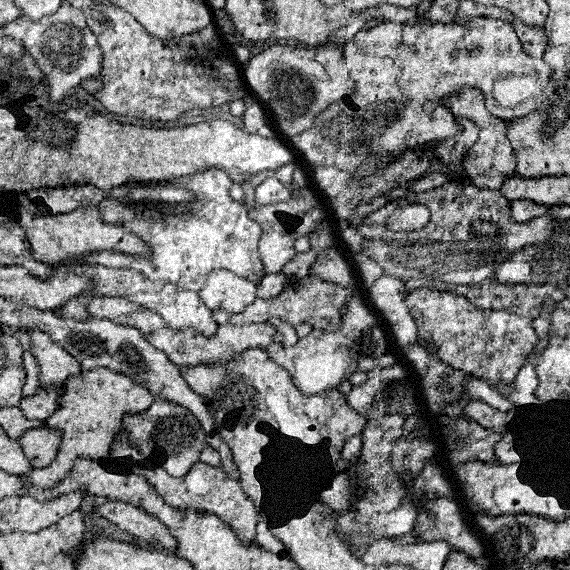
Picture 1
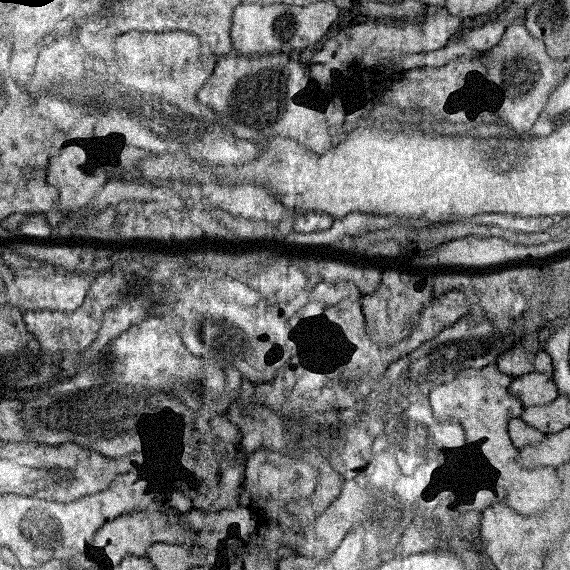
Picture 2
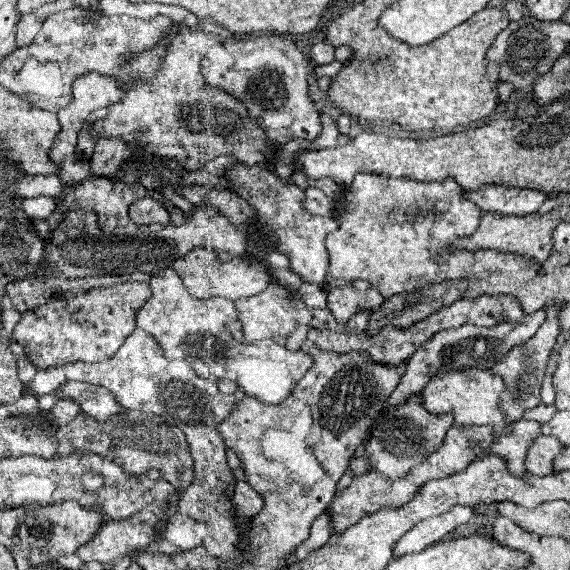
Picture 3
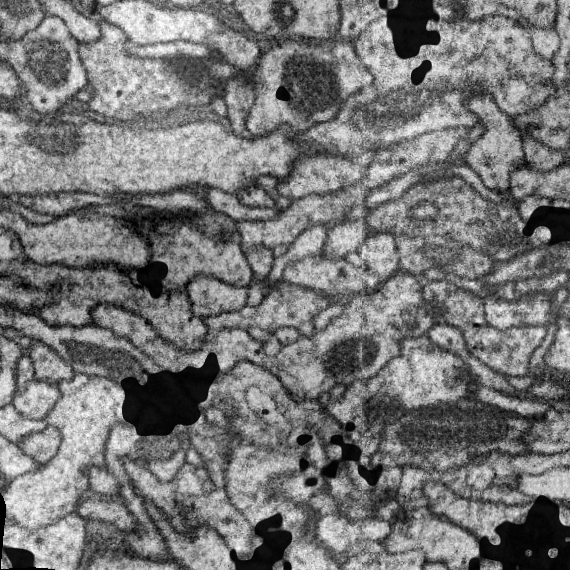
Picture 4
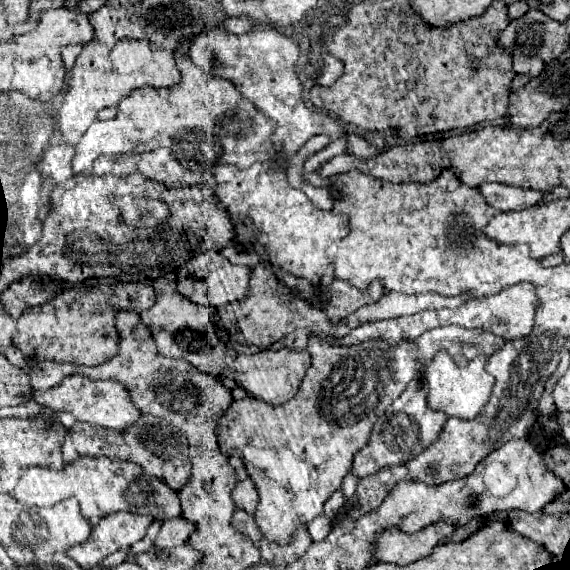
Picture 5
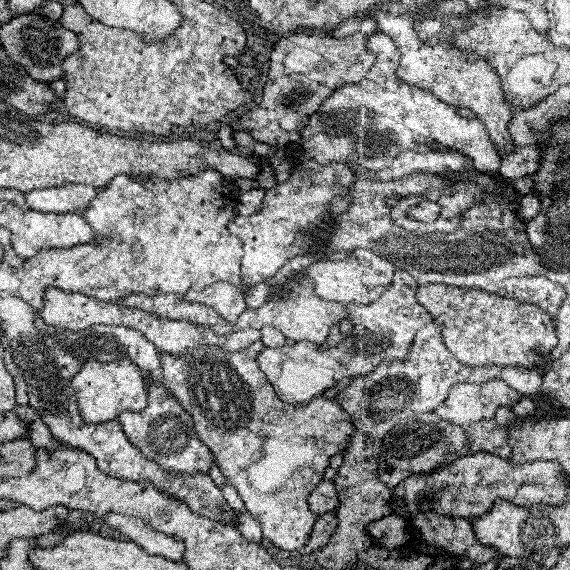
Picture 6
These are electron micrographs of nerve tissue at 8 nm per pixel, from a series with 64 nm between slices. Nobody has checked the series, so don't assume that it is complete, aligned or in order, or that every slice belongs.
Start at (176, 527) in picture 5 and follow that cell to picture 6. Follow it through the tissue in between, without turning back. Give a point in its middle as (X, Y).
(393, 532)

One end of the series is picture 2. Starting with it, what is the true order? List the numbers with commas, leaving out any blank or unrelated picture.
2, 4, 1, 3, 6, 5

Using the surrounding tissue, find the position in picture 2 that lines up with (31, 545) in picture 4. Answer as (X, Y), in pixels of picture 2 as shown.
(538, 536)

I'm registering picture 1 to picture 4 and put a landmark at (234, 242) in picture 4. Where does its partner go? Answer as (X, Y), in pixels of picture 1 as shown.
(250, 234)

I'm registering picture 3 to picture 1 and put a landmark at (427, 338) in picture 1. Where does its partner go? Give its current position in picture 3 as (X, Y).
(125, 329)

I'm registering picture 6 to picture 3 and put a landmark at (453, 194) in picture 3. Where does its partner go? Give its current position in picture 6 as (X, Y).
(116, 194)

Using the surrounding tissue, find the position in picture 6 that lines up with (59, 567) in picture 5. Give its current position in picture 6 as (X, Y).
(510, 567)

